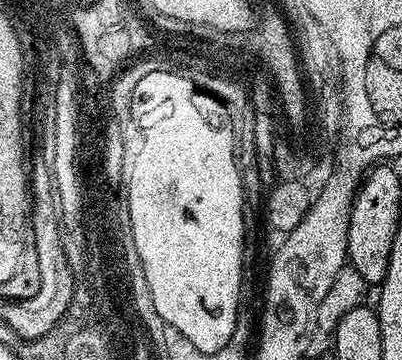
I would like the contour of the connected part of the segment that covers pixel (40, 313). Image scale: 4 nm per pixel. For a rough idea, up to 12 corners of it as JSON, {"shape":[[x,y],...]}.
{"shape":[[31,213],[39,291],[19,307],[19,336],[46,334],[69,299],[59,215]]}

